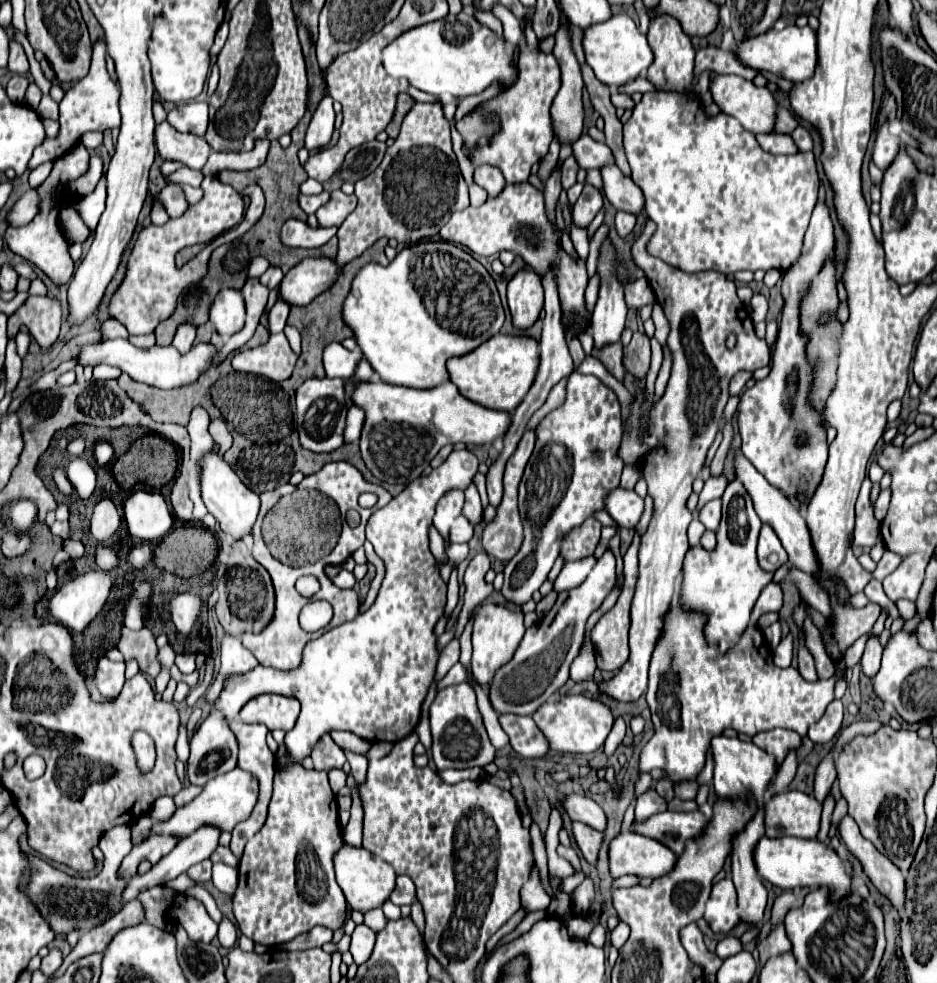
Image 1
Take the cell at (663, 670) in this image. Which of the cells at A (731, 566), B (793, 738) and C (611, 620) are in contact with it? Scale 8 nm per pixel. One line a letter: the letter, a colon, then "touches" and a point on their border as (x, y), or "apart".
A: touches (704, 624)
B: touches (780, 727)
C: apart

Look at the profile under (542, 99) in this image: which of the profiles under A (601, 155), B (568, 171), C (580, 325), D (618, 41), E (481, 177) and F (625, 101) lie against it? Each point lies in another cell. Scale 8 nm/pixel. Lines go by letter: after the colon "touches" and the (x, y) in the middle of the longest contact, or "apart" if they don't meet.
A: apart
B: apart
C: touches (517, 182)
D: apart
E: touches (497, 168)
F: apart

